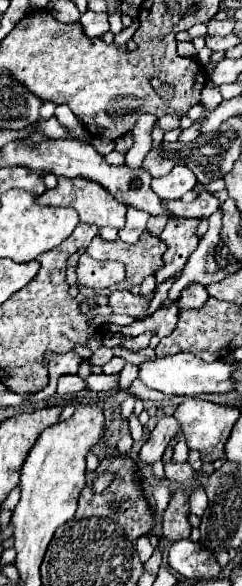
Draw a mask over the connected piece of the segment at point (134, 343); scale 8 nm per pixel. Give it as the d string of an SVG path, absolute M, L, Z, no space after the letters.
M146 331L146 333L138 335L138 337L126 337L124 343L120 343L118 347L136 353L136 351L140 351L140 349L146 349L146 347L150 345L150 339L152 339L152 337L154 337L154 331Z

